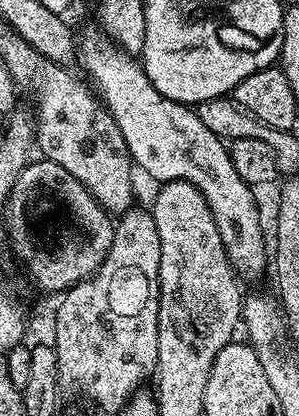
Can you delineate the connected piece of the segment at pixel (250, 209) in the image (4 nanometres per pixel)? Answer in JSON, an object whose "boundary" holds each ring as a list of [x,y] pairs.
{"boundary":[[[101,32],[81,34],[76,45],[76,57],[84,68],[90,72],[89,80],[96,90],[106,110],[114,116],[120,127],[120,135],[124,135],[124,143],[128,143],[130,160],[139,170],[143,169],[158,183],[167,181],[187,181],[192,183],[204,195],[212,217],[216,219],[216,227],[220,231],[220,239],[226,248],[228,259],[234,264],[234,272],[246,277],[258,277],[268,269],[268,249],[266,253],[266,237],[262,234],[262,217],[258,214],[258,201],[254,198],[255,190],[232,167],[230,150],[227,142],[221,137],[212,135],[204,123],[200,123],[197,112],[189,105],[181,105],[172,99],[162,97],[156,87],[142,70],[141,64],[131,54],[123,53],[117,45],[111,43]]]}

